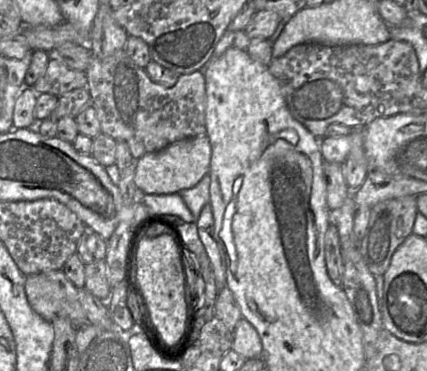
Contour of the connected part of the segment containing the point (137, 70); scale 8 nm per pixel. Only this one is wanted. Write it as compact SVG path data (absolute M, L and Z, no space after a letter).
M123 49L107 58L93 57L86 74L91 104L97 112L102 133L126 142L135 160L176 141L206 135L206 87L202 71L180 75L174 86L166 88L153 82L146 70L137 66Z

